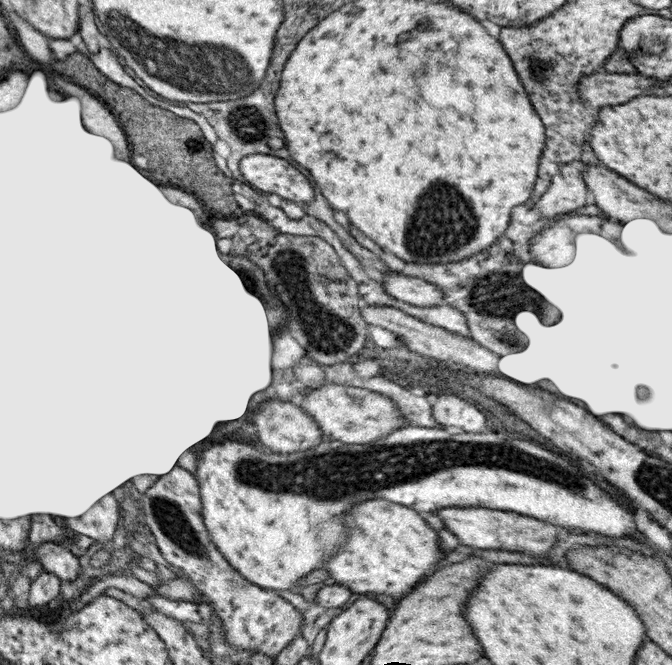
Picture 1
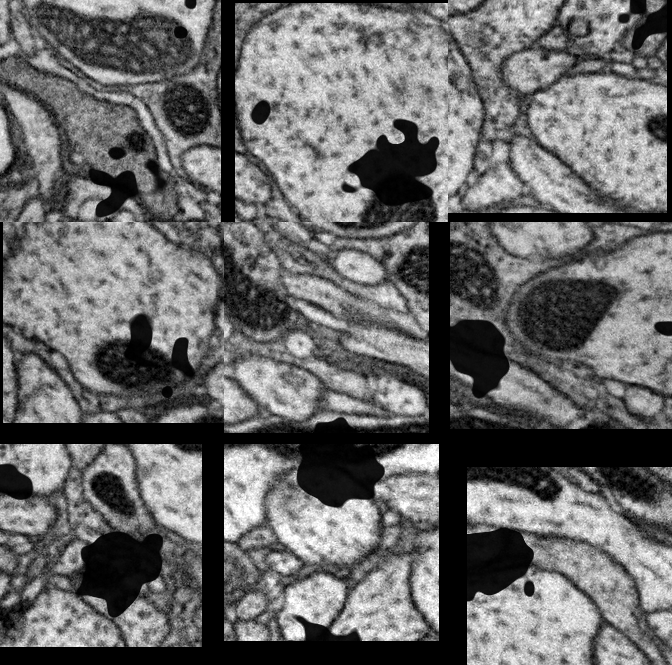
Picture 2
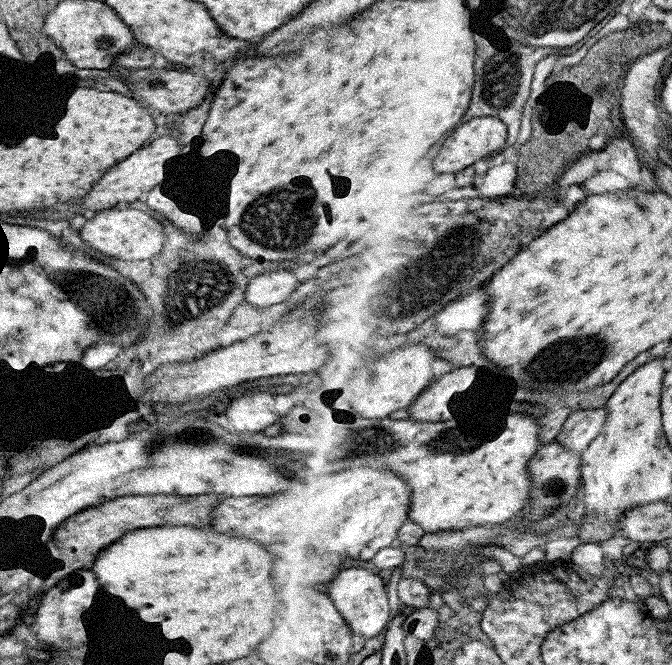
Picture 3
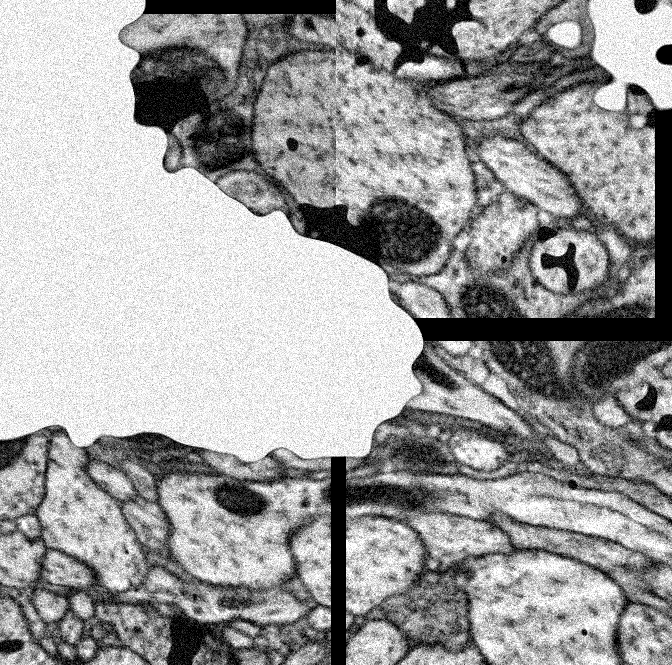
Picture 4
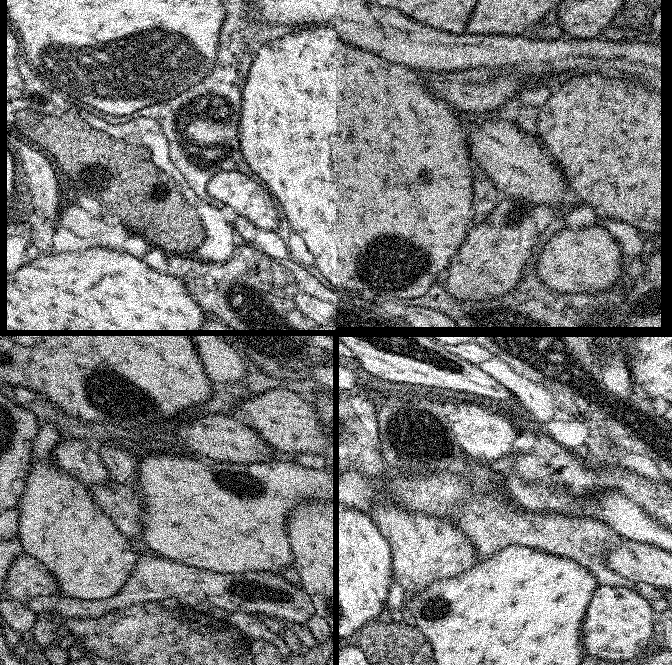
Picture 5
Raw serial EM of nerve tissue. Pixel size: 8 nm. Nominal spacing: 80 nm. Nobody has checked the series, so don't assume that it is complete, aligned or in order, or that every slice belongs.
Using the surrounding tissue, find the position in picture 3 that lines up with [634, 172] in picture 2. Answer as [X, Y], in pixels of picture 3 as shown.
[39, 167]

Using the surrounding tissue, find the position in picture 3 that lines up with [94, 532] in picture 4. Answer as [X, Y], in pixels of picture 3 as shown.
[625, 478]

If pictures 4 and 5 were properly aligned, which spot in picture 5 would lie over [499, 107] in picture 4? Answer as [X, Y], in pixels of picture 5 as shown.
[521, 89]

